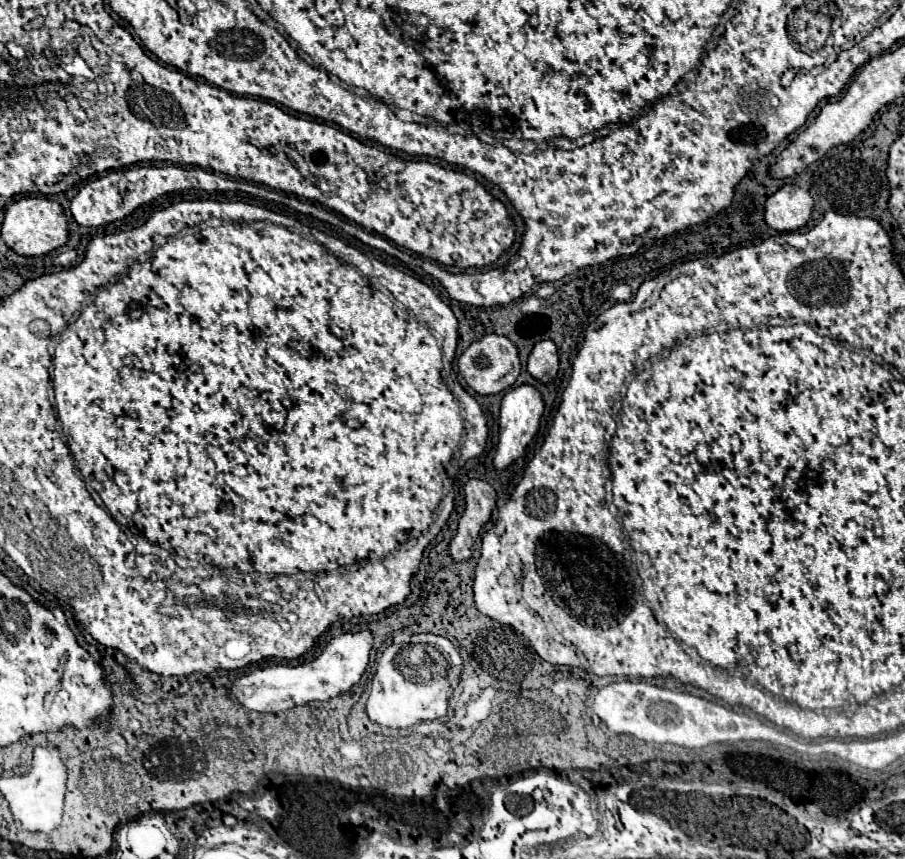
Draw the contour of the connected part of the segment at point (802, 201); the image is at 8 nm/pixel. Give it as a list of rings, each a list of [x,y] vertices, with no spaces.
[[[786,183],[766,199],[764,219],[776,231],[798,231],[810,219],[814,201],[808,191]]]

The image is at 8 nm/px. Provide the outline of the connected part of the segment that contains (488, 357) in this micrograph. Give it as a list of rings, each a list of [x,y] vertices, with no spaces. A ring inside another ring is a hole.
[[[486,335],[478,341],[474,341],[458,359],[458,369],[464,375],[466,383],[478,393],[478,395],[496,395],[506,391],[516,377],[520,375],[520,355],[516,345],[502,335]]]

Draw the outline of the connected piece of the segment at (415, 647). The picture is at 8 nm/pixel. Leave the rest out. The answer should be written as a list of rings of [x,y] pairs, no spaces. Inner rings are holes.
[[[420,633],[412,639],[420,641],[406,645],[390,645],[382,653],[376,675],[372,679],[366,713],[372,721],[384,727],[408,729],[418,721],[444,717],[452,691],[462,677],[464,663],[450,639],[432,633]]]

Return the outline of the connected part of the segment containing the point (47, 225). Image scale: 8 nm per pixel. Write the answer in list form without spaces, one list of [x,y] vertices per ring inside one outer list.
[[[22,197],[14,201],[4,215],[2,239],[18,255],[28,257],[40,257],[62,247],[68,241],[68,221],[62,205],[48,197]]]

